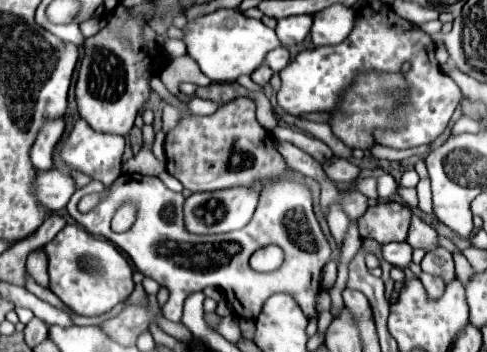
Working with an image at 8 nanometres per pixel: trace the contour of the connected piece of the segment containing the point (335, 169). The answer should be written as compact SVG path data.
M335 156L323 164L323 170L335 182L351 182L359 174L359 168L353 162L343 160L343 158L335 158Z

